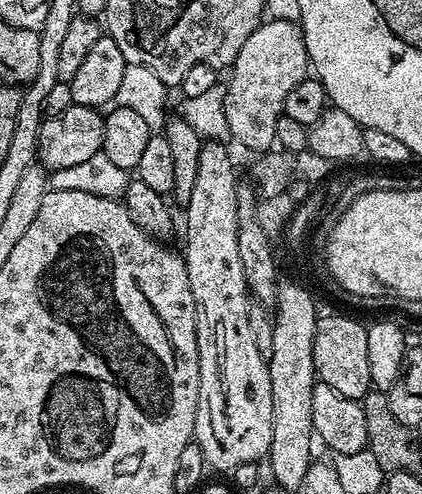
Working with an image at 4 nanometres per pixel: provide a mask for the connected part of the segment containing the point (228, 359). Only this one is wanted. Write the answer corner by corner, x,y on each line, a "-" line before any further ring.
202,142
199,153
199,174
195,176
195,185
191,188
191,201
184,204
185,211
185,248
183,254
187,265
187,277
191,281
191,297
195,297
195,309
197,310
197,348
199,349
199,405
195,409
195,429
193,430
193,442
199,445
206,464
217,471
231,473
239,465
257,463
264,460
271,449
271,377
269,376
269,364
255,349
255,341
251,337
251,321
249,309
251,299
247,281
243,281
243,265
239,258
239,221
237,220
237,206
235,205
235,193
239,176
233,168
233,159
229,156
230,148
224,143

